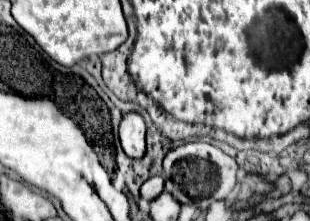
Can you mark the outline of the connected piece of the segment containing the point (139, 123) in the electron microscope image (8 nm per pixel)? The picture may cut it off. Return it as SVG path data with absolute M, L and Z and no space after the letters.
M136 111L124 113L120 127L118 127L118 137L122 143L122 149L130 157L140 157L146 151L146 123L144 117Z

